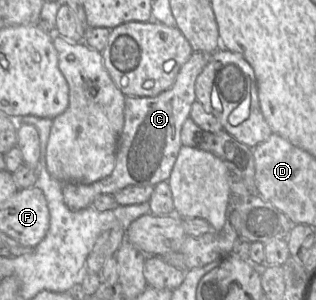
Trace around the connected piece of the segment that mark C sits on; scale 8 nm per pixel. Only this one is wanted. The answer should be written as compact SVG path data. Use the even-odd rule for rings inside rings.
M193 51L181 67L174 84L155 97L125 97L124 126L116 148L116 164L113 172L92 184L63 183L64 202L70 210L78 211L92 206L100 194L114 195L128 186L156 186L168 181L181 143L181 129L190 117L192 104L197 100L195 82L211 59L212 53Z

